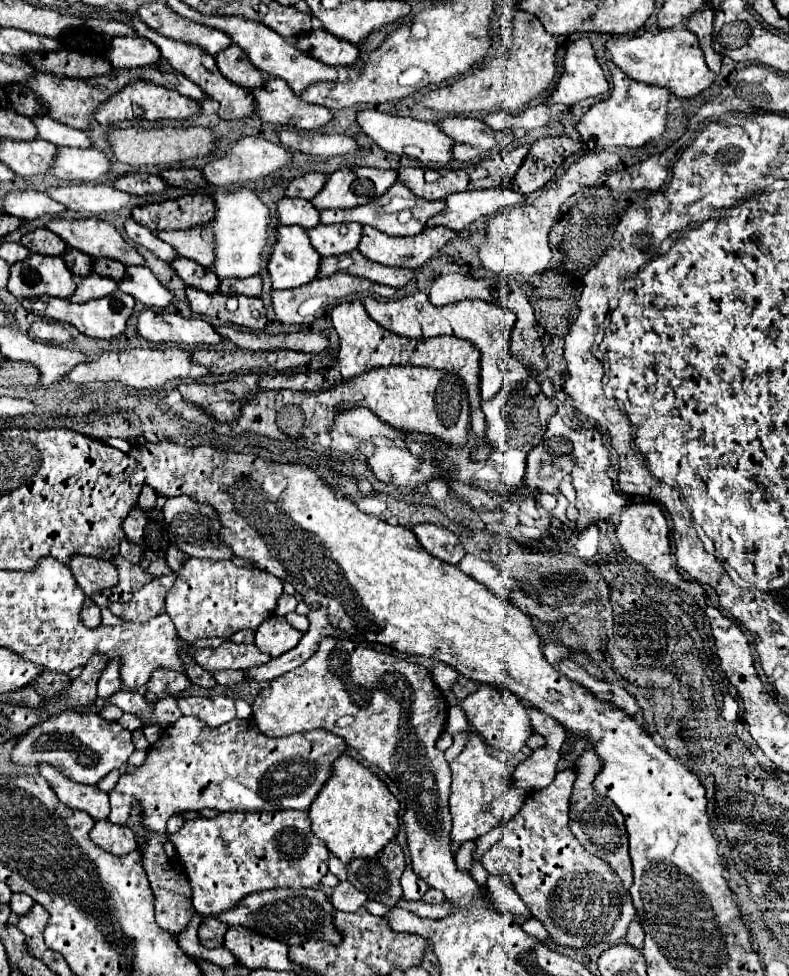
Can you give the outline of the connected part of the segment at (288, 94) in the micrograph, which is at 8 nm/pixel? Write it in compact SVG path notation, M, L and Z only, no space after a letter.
M267 78L265 88L251 90L251 94L257 100L257 116L263 122L311 132L325 128L327 122L333 120L333 114L327 108L301 100L287 88L287 82L279 78Z

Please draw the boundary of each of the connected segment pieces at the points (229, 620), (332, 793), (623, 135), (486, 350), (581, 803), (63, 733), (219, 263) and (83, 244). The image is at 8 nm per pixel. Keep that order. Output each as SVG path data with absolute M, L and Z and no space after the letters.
M189 558L177 572L177 580L167 594L165 612L171 616L177 634L185 642L201 638L231 638L243 628L259 628L267 618L275 614L279 596L283 594L283 582L269 572L237 568L231 560L215 562Z
M349 754L339 756L331 766L331 776L309 808L311 830L345 864L353 858L373 858L399 830L399 802L373 772L349 758Z
M607 62L613 78L613 92L607 100L597 102L577 124L577 130L581 138L595 140L601 148L613 148L613 146L629 146L629 148L641 148L647 142L659 138L665 132L667 124L667 102L671 92L667 88L649 86L643 82L637 82L629 78L621 68L617 68L613 62Z
M415 292L399 300L377 300L377 298L365 298L363 300L365 310L369 316L387 328L389 332L395 332L397 336L419 340L419 338L435 338L435 336L457 336L463 340L473 342L481 352L481 398L491 400L503 382L503 354L509 348L509 338L505 338L505 314L507 308L489 304L483 300L463 300L459 304L449 306L431 306L427 292Z
M585 750L573 764L573 772L577 774L577 780L573 784L573 794L571 794L569 828L575 834L575 838L583 844L583 848L589 854L605 860L613 868L613 872L623 880L623 888L629 890L633 884L633 872L631 872L631 858L629 858L629 846L627 846L627 830L623 824L625 820L611 800L597 796L593 792L591 782L599 770L601 770L601 760L593 750Z
M67 710L61 716L53 716L47 722L33 726L25 736L21 736L11 750L11 764L15 766L35 766L49 764L63 772L69 780L79 784L97 784L111 770L121 768L133 754L135 746L131 732L117 722L103 720L99 714L83 714Z
M241 188L237 192L223 194L219 192L215 196L215 208L217 214L211 222L215 232L215 266L213 272L225 280L225 278L249 278L261 272L261 254L267 244L267 228L269 228L269 208L247 188Z
M99 218L87 220L51 220L47 228L55 232L67 246L79 248L79 252L91 258L111 258L123 266L145 266L145 258L127 244L115 226Z

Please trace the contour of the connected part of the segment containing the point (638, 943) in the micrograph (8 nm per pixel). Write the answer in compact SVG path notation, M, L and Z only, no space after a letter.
M633 920L633 922L631 922L629 932L627 932L625 940L627 940L627 942L633 946L633 948L637 948L637 950L643 946L643 930L641 930L639 920Z

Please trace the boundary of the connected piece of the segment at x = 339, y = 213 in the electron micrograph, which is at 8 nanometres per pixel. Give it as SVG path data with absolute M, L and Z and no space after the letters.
M397 182L393 184L393 188L387 192L387 196L381 196L377 200L373 200L371 204L365 204L365 206L359 206L359 208L349 208L349 210L323 210L321 212L321 224L343 224L343 222L359 222L359 224L369 224L377 230L383 230L385 234L391 234L391 236L415 236L419 232L423 232L427 228L427 220L431 216L435 216L437 212L443 210L443 204L445 200L435 200L435 202L429 202L429 200L423 200L423 198L415 198L415 208L404 209L400 212L387 213L379 209L379 206L385 206L393 200L393 196L415 196L403 182Z

